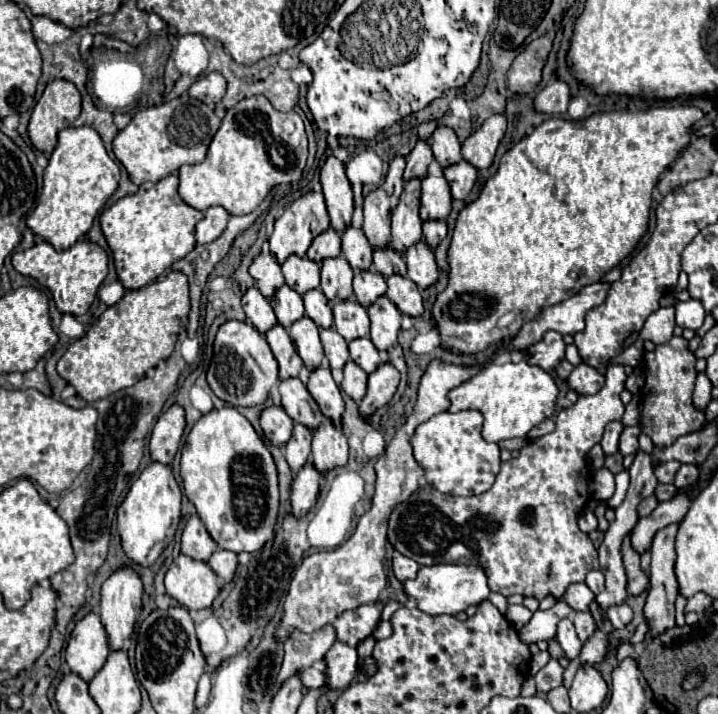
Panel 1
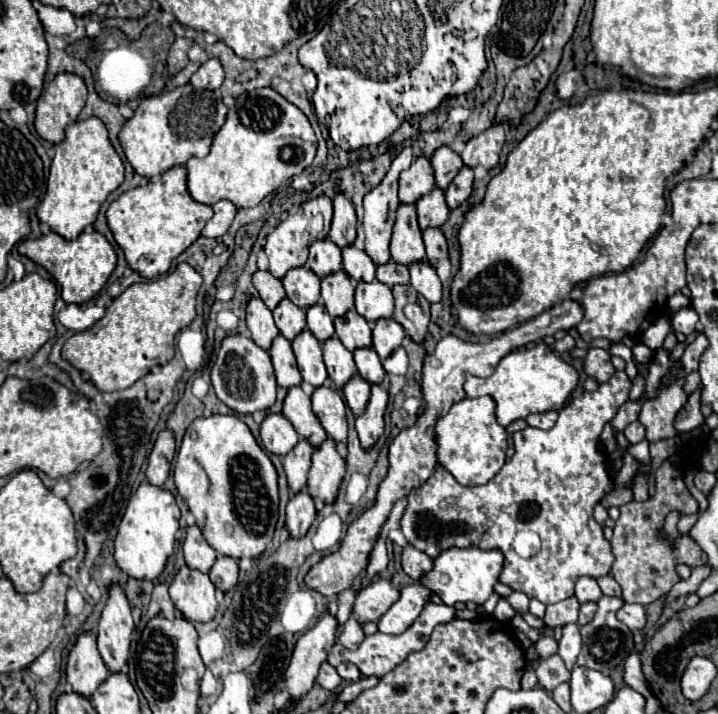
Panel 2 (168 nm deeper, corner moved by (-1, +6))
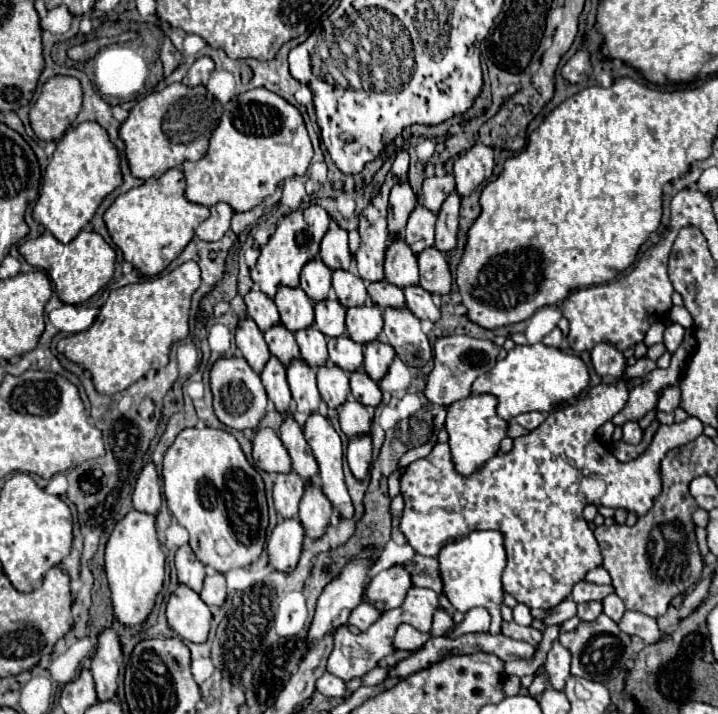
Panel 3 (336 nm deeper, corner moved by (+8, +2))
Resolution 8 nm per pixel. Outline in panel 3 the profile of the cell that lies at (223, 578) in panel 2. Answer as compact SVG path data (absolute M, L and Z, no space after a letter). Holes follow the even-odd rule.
M209 572L205 578L205 586L201 592L201 600L207 606L223 606L227 598L227 586L225 586L225 576L219 572Z

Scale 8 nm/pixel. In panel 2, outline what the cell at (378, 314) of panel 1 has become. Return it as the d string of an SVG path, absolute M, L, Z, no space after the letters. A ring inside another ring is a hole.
M378 318L372 324L372 346L380 358L392 354L404 338L404 328L394 318Z

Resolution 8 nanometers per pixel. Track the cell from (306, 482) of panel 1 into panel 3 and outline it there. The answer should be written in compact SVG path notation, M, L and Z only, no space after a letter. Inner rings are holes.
M297 518L283 520L279 526L275 526L267 544L271 568L277 572L293 572L301 556L301 546L303 528L299 520Z

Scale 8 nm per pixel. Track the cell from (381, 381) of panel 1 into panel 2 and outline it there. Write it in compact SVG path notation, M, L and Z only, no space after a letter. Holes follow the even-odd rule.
M384 382L372 384L372 396L366 410L356 418L356 432L364 448L372 448L378 436L384 432L384 412L388 404L388 390Z

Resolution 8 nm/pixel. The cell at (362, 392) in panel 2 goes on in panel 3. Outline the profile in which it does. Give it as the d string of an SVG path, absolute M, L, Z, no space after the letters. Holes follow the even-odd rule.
M349 398L341 408L339 408L339 422L343 434L351 438L359 438L371 432L371 416L365 406L361 406L357 400Z

